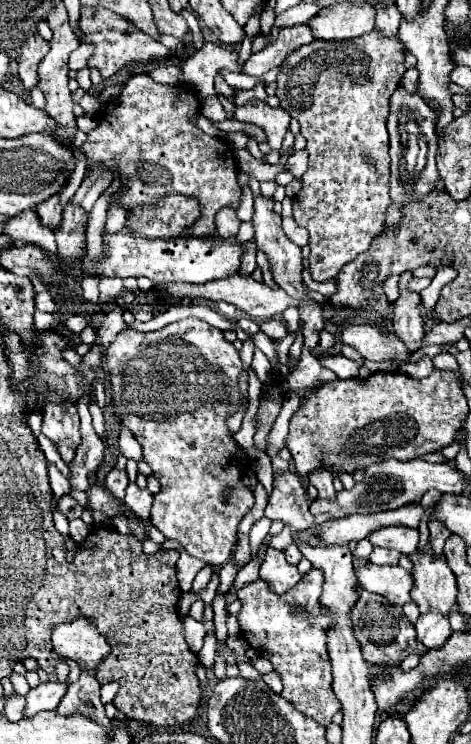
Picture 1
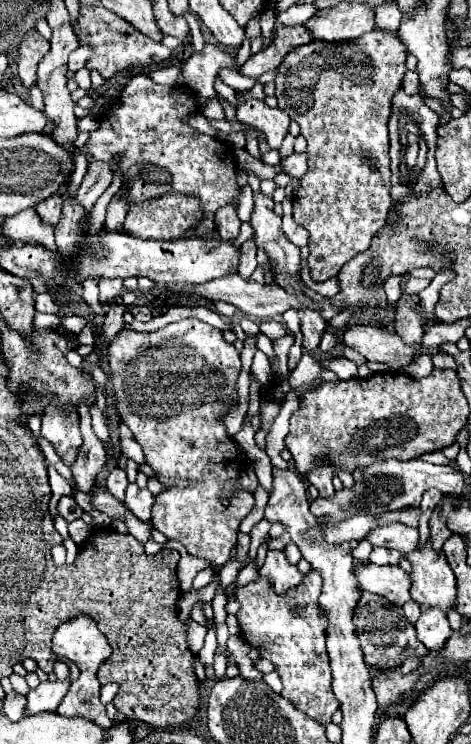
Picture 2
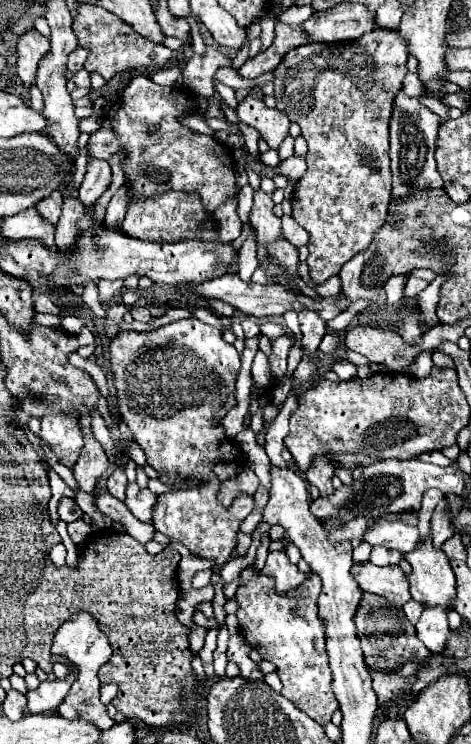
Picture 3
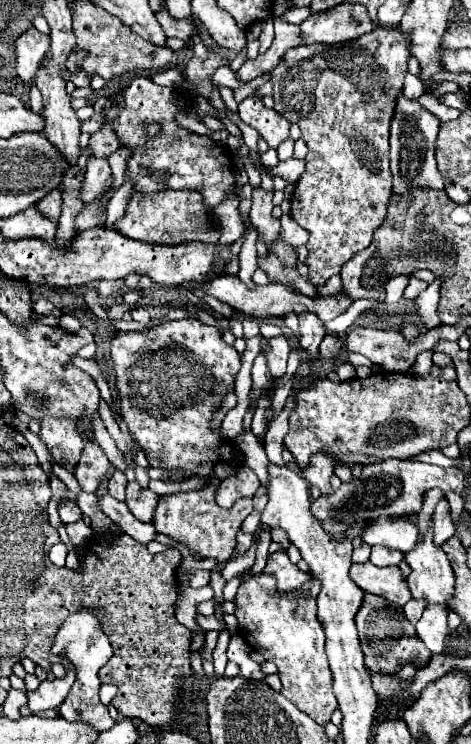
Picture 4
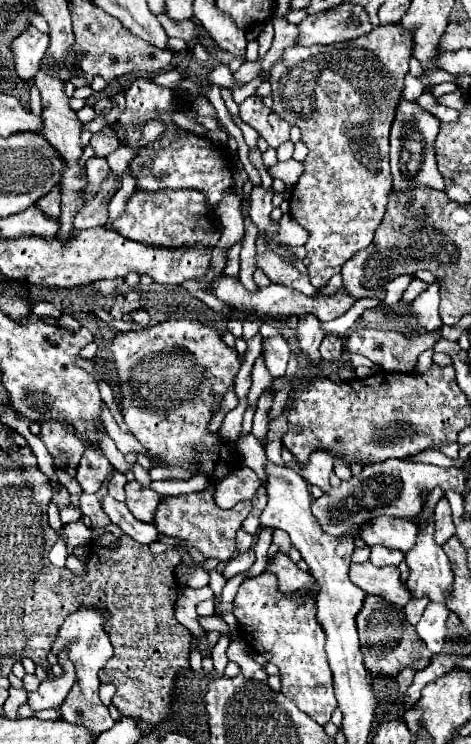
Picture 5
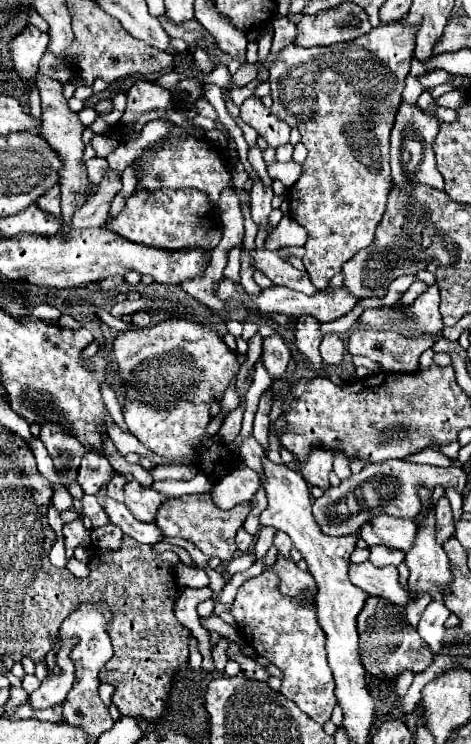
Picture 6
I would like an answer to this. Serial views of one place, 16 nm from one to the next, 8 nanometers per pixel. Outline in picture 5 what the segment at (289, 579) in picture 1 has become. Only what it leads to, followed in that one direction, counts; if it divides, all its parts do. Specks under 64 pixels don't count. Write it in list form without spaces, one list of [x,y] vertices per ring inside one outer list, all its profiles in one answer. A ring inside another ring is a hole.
[[[278,552],[272,556],[272,560],[266,566],[268,572],[276,574],[278,578],[278,590],[282,594],[296,594],[306,588],[306,584],[312,584],[310,572],[302,572],[286,554]]]

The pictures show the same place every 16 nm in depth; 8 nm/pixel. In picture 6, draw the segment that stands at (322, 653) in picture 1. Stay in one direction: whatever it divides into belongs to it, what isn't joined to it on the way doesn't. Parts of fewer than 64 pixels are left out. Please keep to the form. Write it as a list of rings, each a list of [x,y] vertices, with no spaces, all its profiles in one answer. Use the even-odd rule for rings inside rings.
[[[264,570],[260,576],[246,580],[236,594],[236,600],[232,604],[232,616],[236,618],[238,628],[242,630],[244,638],[252,644],[252,648],[264,656],[266,660],[270,660],[272,664],[276,664],[282,670],[282,694],[292,700],[302,712],[306,712],[312,720],[316,720],[318,724],[326,724],[332,716],[332,710],[336,706],[336,698],[334,698],[334,679],[332,671],[327,660],[325,650],[325,634],[318,620],[316,620],[316,606],[310,604],[300,604],[290,596],[282,596],[282,592],[278,590],[278,580],[276,574],[270,570]]]

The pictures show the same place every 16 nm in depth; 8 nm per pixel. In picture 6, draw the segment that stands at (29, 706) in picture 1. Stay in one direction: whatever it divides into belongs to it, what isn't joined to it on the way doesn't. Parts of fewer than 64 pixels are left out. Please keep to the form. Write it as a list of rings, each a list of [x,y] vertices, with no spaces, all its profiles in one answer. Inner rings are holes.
[[[64,644],[62,650],[56,654],[56,662],[62,668],[62,672],[50,674],[42,680],[40,688],[32,694],[28,694],[28,702],[34,710],[44,710],[44,708],[54,708],[58,704],[64,702],[66,694],[70,692],[72,684],[74,684],[74,664],[72,660],[68,660],[68,652],[70,652],[72,644]]]

